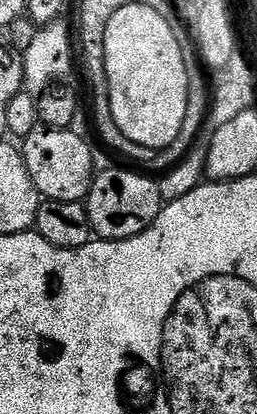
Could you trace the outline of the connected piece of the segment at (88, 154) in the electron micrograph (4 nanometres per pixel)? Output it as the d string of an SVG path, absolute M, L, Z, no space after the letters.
M38 126L34 132L23 137L23 155L27 174L31 174L31 182L35 182L38 192L45 200L58 200L59 202L81 202L88 197L89 187L93 184L93 156L94 149L89 149L89 144L81 136L76 136L75 131L68 128L55 129Z

